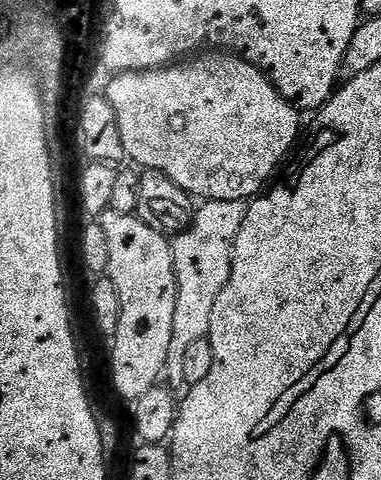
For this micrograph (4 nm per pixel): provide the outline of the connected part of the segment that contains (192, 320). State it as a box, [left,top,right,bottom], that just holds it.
[164,200,249,389]

